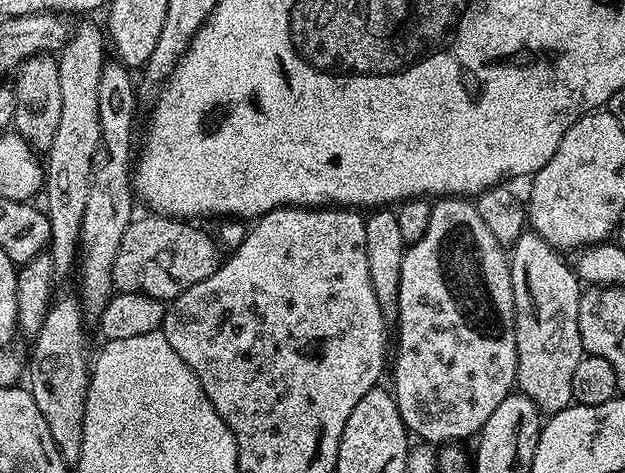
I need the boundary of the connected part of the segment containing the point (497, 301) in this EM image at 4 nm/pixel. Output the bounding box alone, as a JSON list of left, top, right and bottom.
[392,201,518,444]

